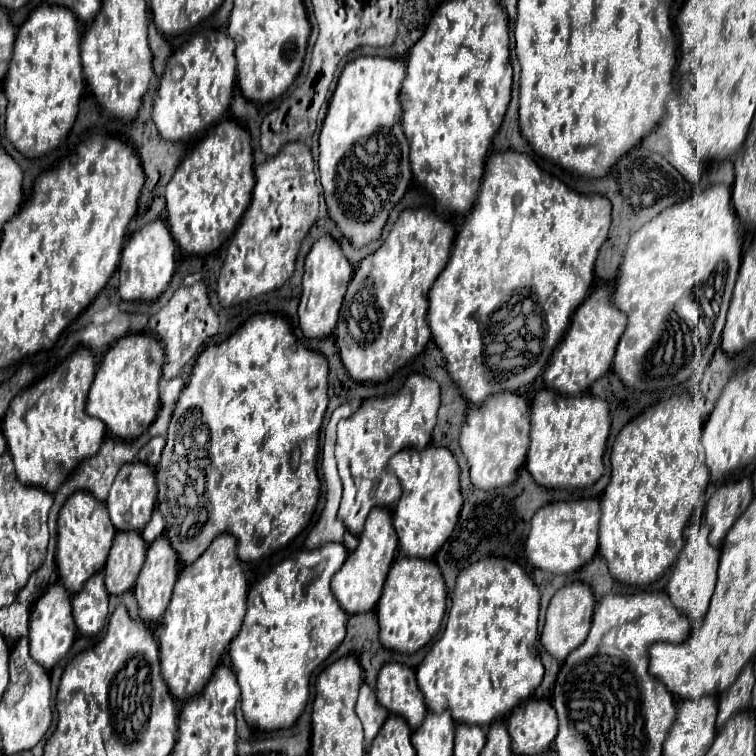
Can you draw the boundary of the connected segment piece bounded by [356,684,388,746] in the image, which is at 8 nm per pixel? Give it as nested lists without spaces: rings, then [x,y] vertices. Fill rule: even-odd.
[[[368,684],[360,686],[360,696],[358,696],[358,702],[356,702],[356,714],[358,714],[360,722],[364,724],[366,746],[370,746],[374,736],[378,734],[378,730],[386,722],[388,710],[382,708],[382,704],[376,700],[376,692]]]

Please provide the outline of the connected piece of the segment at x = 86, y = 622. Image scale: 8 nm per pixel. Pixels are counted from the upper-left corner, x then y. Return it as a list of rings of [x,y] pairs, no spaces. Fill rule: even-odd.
[[[96,572],[86,586],[72,596],[74,620],[78,624],[78,634],[98,636],[106,624],[108,616],[108,592],[104,586],[102,572]]]

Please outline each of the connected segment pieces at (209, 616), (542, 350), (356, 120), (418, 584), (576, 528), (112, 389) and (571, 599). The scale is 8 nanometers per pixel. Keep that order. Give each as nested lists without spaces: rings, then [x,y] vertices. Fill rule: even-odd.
[[[220,534],[210,548],[188,568],[184,568],[174,586],[174,596],[160,622],[160,666],[170,694],[178,700],[198,696],[208,684],[214,668],[220,664],[230,640],[240,632],[246,616],[248,582],[236,556],[236,540]]]
[[[508,150],[508,152],[496,152],[488,158],[484,180],[482,180],[482,190],[478,194],[476,206],[466,216],[464,226],[456,236],[450,262],[446,264],[444,272],[440,272],[438,280],[428,292],[428,326],[430,326],[432,338],[446,360],[446,370],[450,378],[456,382],[458,390],[472,406],[482,404],[488,396],[494,396],[496,392],[516,392],[522,386],[530,386],[542,374],[542,370],[548,364],[548,358],[552,356],[554,348],[566,334],[566,328],[570,326],[570,316],[576,312],[578,304],[582,304],[592,284],[594,262],[596,262],[598,250],[604,244],[608,228],[610,228],[610,208],[612,206],[604,196],[580,196],[574,190],[570,190],[566,184],[550,184],[550,174],[540,170],[538,164],[526,154]]]
[[[360,56],[342,70],[320,132],[320,180],[328,214],[344,238],[356,248],[380,238],[392,208],[406,194],[412,180],[408,140],[402,132],[398,102],[406,74],[402,60]]]
[[[398,558],[388,572],[382,598],[378,602],[380,640],[384,648],[400,654],[414,654],[438,634],[444,614],[446,584],[442,580],[442,574],[438,572],[438,566],[430,560]]]
[[[594,498],[554,502],[540,508],[530,522],[530,532],[526,538],[526,556],[534,568],[550,574],[568,574],[584,564],[588,564],[598,552],[598,520],[600,502]]]
[[[130,334],[114,342],[106,352],[96,378],[90,386],[86,412],[100,418],[112,436],[120,440],[134,440],[154,422],[158,414],[158,384],[162,378],[164,352],[156,338],[148,334]]]
[[[572,582],[566,584],[564,588],[560,588],[546,612],[546,622],[544,622],[544,630],[540,636],[542,646],[562,664],[566,660],[566,656],[576,650],[588,636],[590,624],[592,624],[592,614],[594,614],[594,606],[596,606],[596,598],[590,592],[590,586],[584,582]]]

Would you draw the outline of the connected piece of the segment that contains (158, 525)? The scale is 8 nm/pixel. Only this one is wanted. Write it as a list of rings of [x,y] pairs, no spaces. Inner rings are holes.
[[[154,510],[154,514],[152,514],[152,520],[146,524],[146,528],[142,530],[142,536],[144,536],[144,540],[148,542],[148,544],[152,544],[158,536],[162,536],[164,534],[164,518],[162,518],[162,514],[158,512],[158,510]]]

